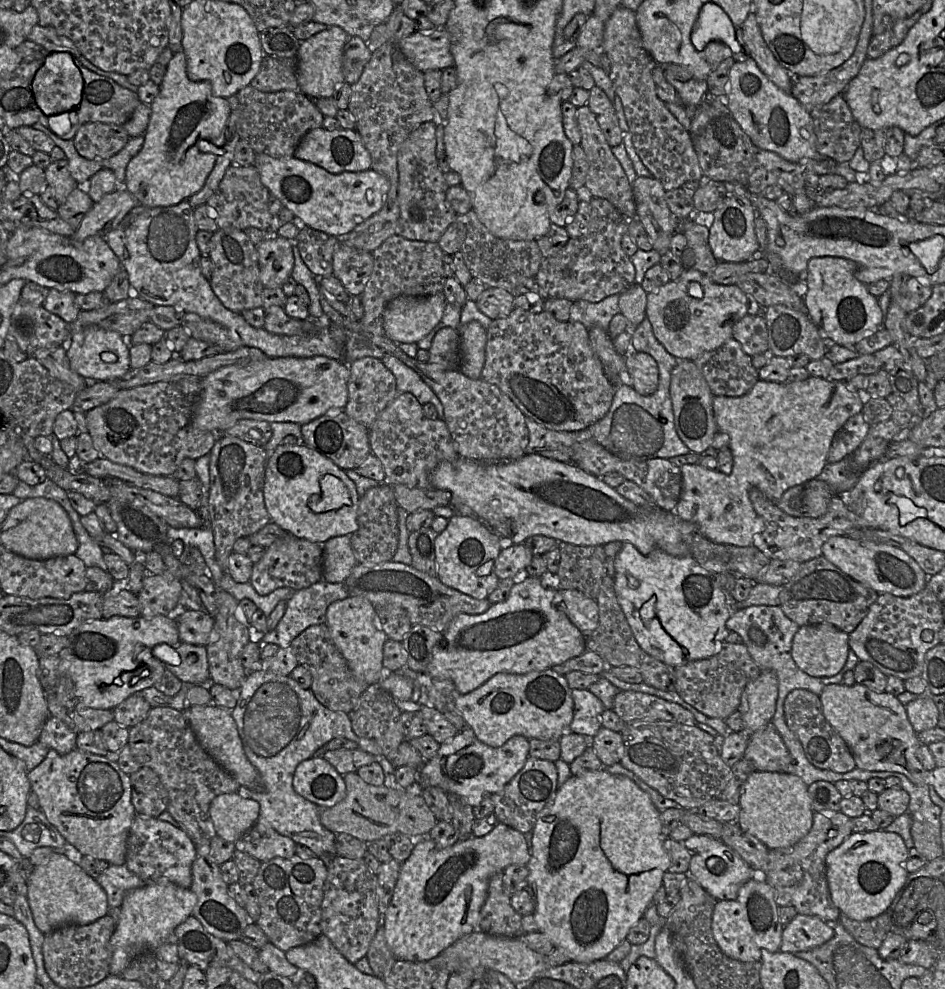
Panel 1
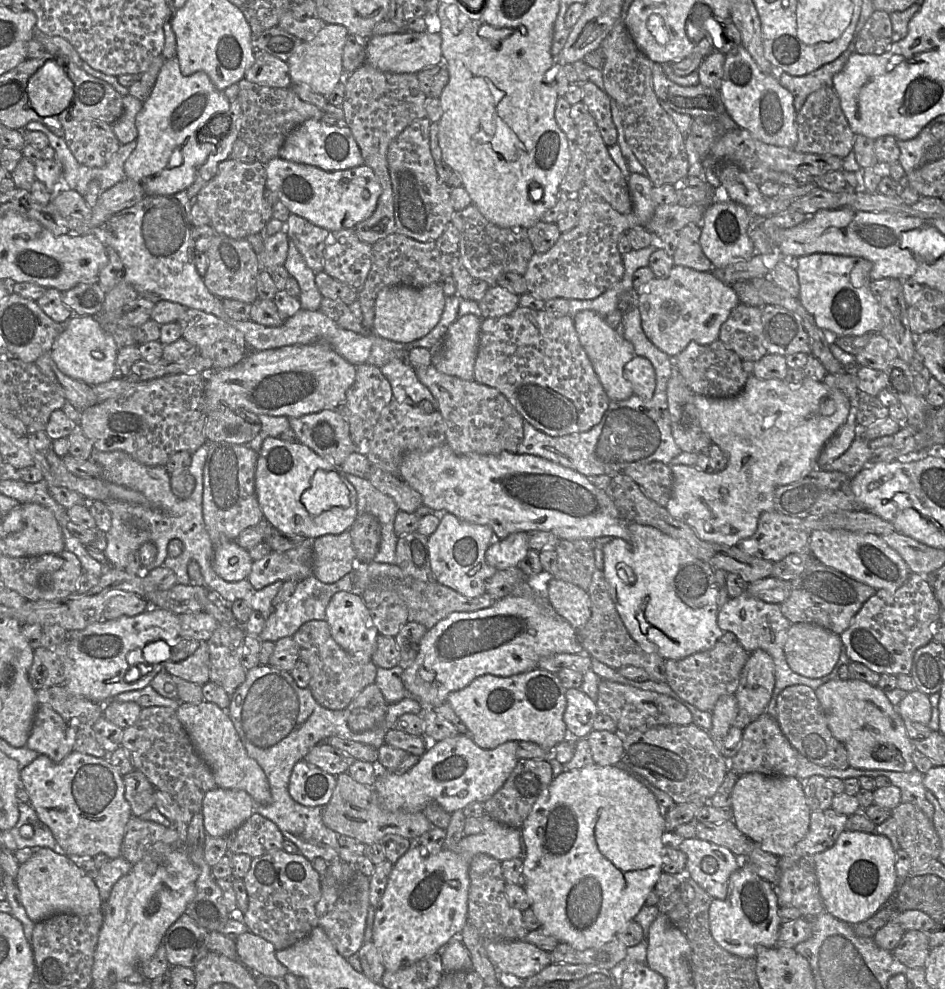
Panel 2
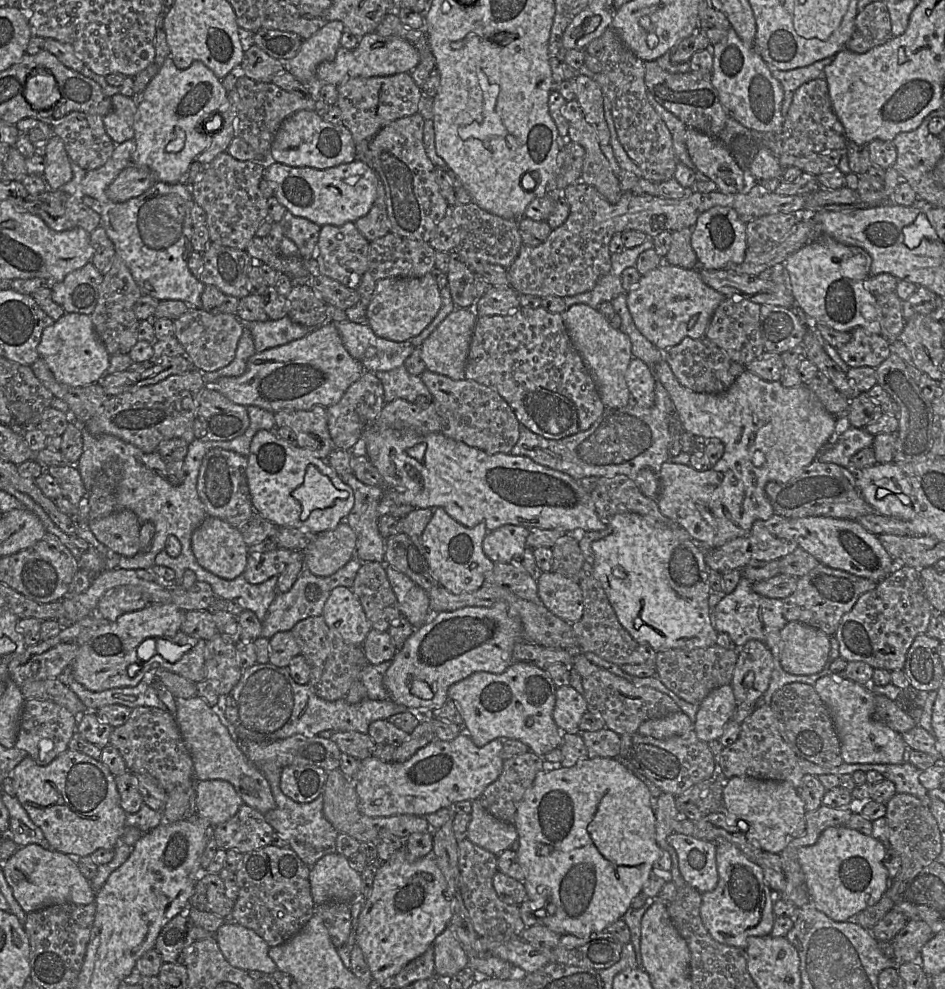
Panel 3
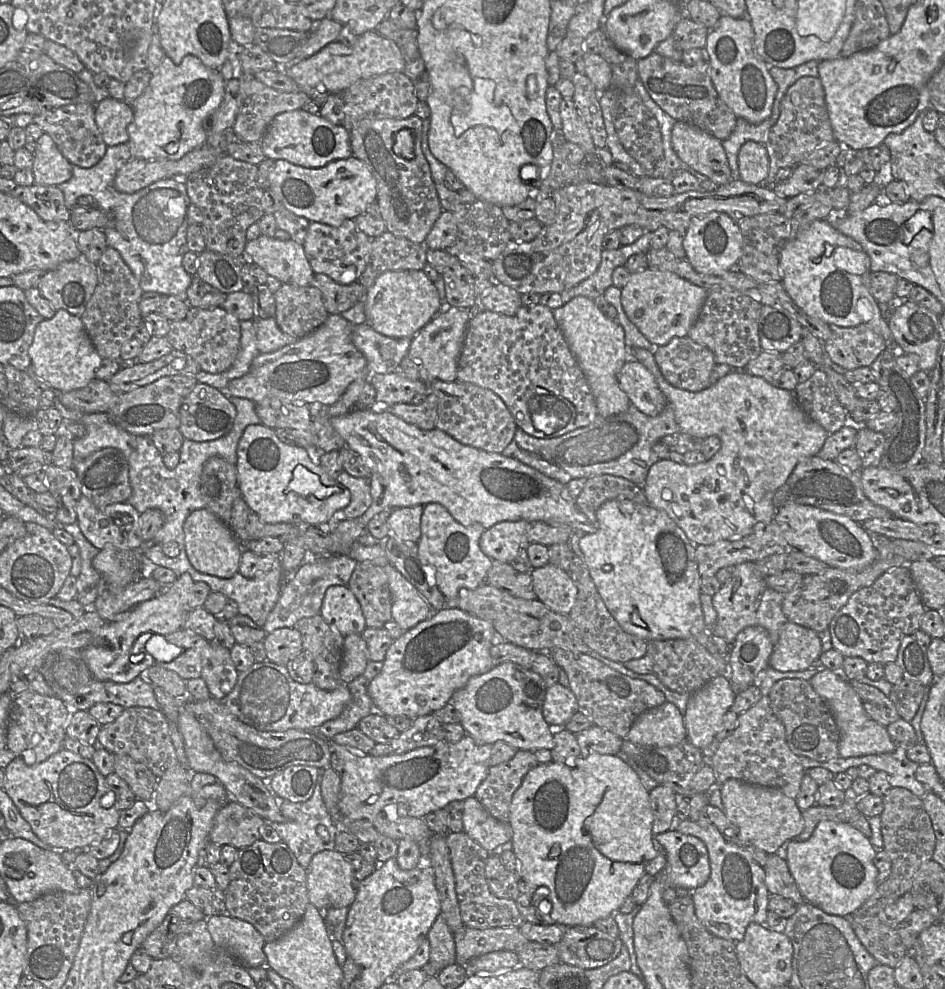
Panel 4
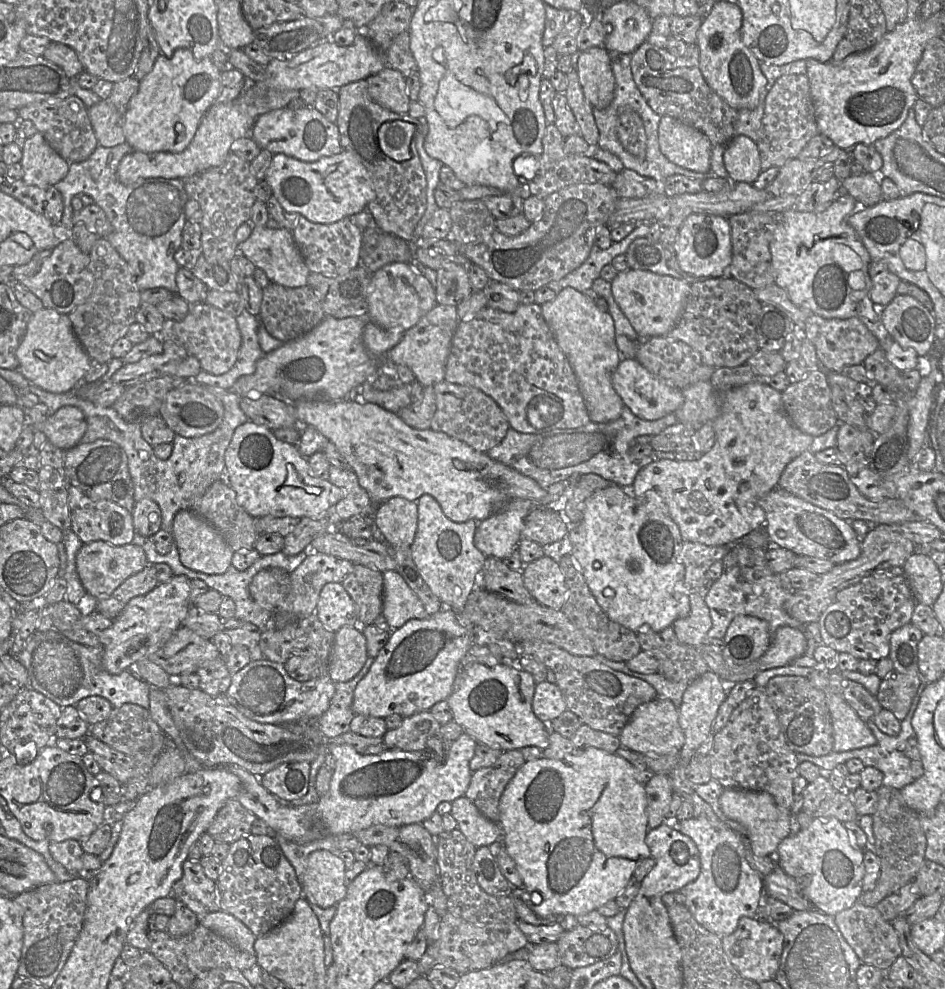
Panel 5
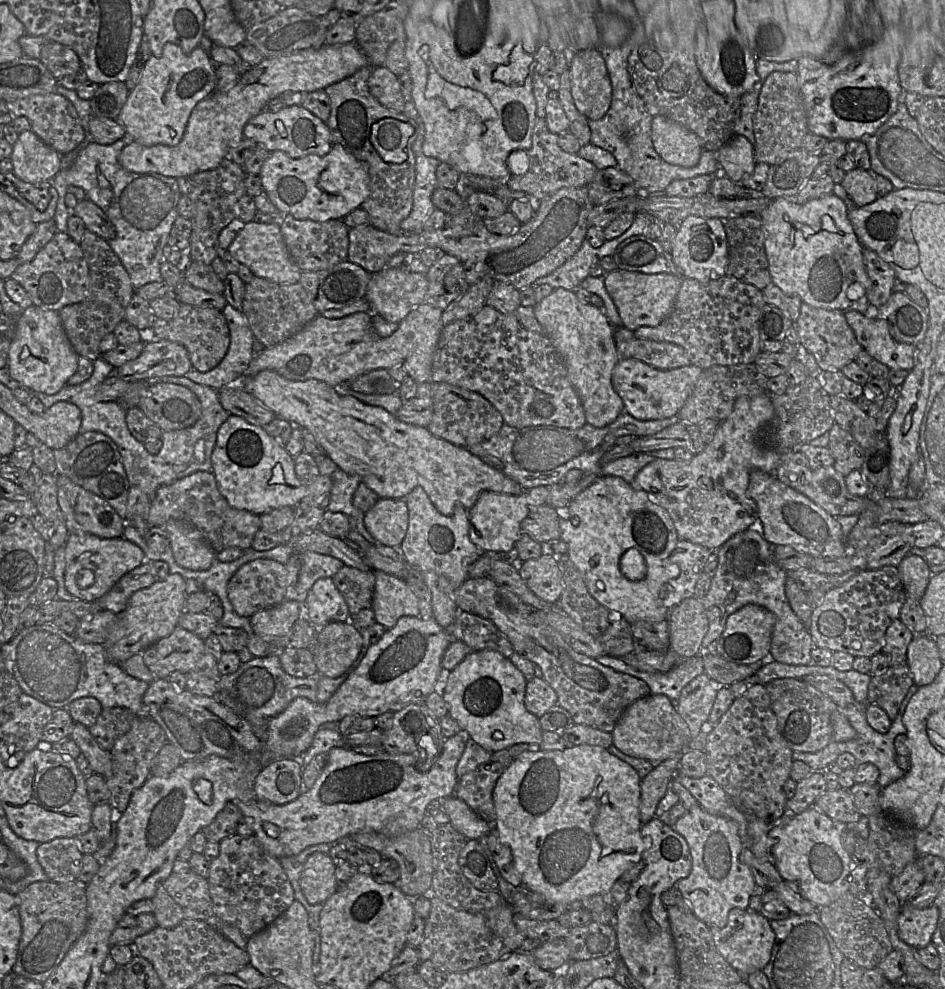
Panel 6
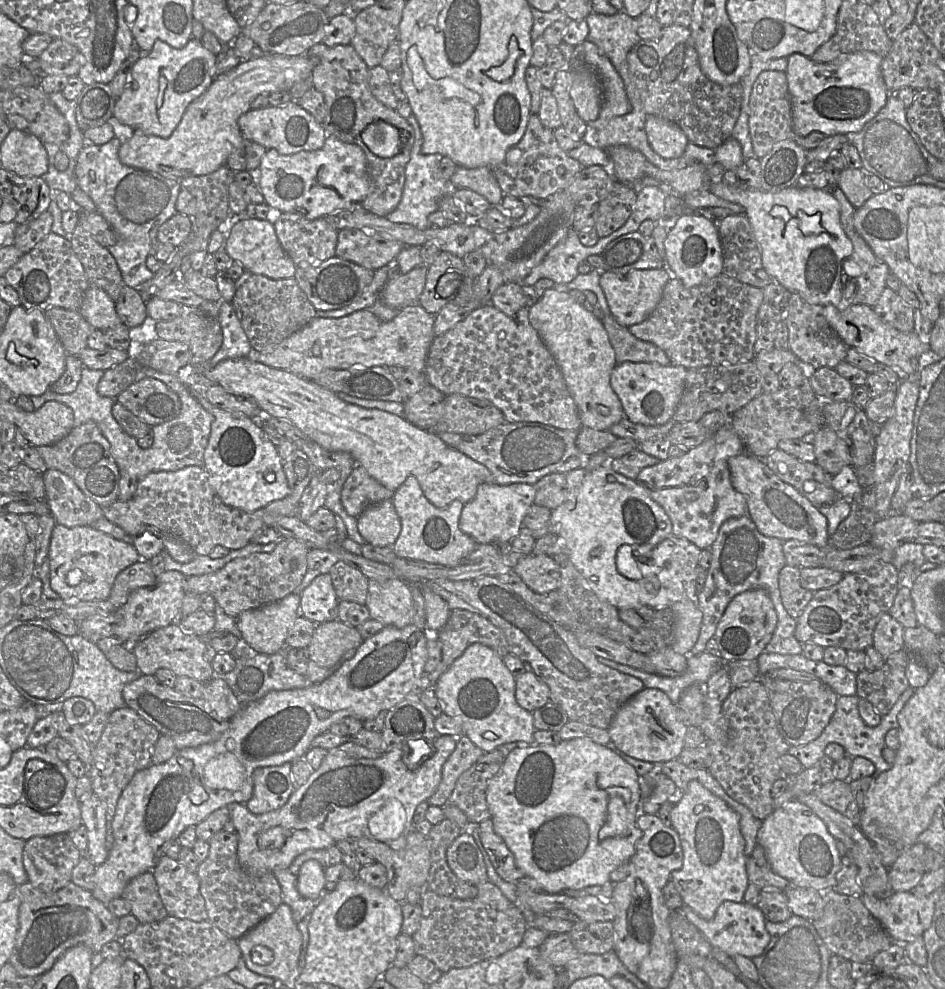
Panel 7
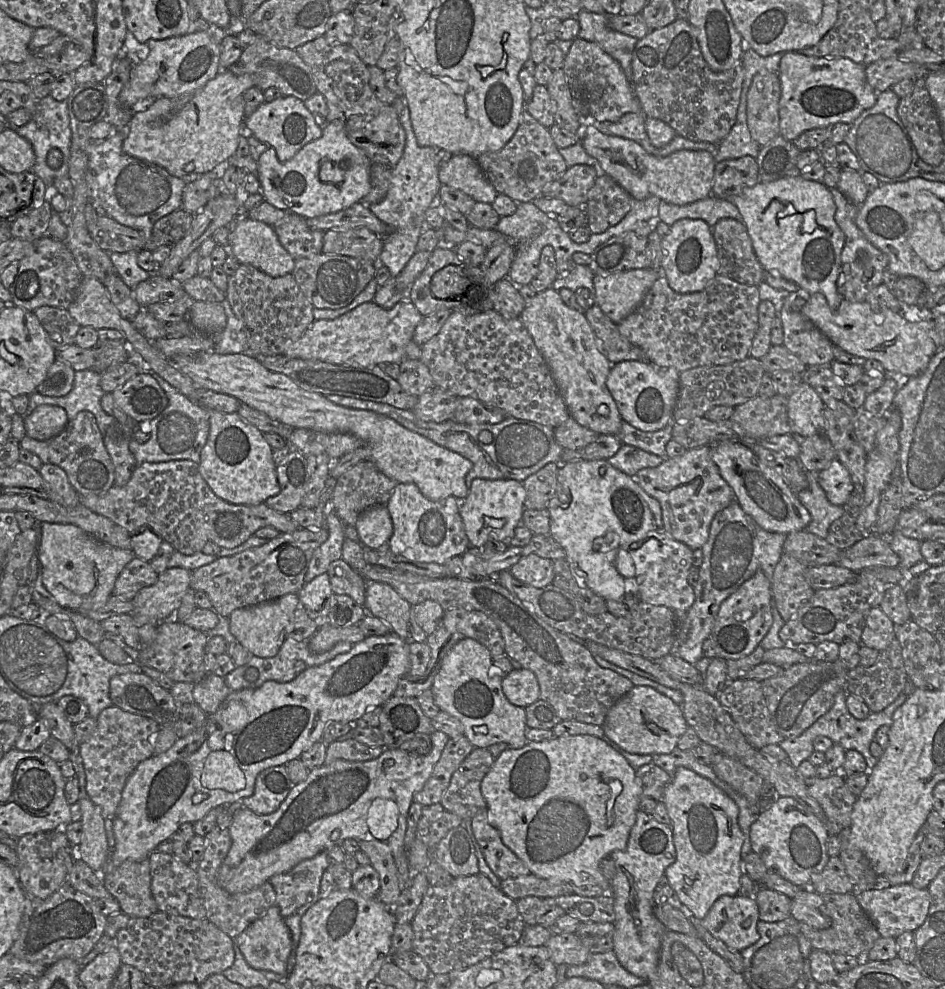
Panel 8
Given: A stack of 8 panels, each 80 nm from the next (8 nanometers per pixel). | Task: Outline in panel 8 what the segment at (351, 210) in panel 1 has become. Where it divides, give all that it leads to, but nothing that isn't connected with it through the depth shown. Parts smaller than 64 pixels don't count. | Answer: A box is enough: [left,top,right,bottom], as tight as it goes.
[257,120,371,219]

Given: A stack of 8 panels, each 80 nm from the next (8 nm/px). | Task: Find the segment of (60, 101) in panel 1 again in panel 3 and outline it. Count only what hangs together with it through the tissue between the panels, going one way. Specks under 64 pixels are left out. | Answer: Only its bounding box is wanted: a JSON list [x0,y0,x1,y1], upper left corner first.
[25,69,66,123]

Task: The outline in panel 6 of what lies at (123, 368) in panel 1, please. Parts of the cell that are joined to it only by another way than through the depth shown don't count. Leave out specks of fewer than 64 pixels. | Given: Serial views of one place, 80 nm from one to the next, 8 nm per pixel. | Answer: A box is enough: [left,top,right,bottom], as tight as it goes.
[7,305,78,395]

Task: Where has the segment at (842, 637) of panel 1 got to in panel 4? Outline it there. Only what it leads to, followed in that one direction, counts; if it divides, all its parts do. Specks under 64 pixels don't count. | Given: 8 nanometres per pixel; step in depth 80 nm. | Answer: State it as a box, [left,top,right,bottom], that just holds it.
[769,622,823,672]

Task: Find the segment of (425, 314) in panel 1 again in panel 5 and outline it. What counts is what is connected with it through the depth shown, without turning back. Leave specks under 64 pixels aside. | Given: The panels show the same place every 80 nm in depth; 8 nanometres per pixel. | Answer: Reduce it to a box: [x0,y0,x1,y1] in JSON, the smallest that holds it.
[365,263,437,331]

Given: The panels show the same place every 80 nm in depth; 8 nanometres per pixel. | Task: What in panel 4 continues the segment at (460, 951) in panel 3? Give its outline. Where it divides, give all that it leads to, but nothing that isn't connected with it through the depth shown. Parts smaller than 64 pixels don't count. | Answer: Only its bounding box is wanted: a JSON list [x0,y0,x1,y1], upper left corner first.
[427,916,456,970]

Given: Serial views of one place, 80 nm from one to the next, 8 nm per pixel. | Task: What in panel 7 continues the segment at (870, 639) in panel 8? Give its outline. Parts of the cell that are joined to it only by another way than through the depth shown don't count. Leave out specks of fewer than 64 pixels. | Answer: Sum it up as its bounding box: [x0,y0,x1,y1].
[873,613,904,659]

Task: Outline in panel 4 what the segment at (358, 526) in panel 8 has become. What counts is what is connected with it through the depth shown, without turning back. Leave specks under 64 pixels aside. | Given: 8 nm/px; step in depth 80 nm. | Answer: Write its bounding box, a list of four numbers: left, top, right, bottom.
[387,505,424,544]

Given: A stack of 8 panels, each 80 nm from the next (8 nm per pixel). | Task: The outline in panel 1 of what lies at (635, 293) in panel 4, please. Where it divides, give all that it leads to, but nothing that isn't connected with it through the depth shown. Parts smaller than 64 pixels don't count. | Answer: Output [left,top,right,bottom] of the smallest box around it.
[646,269,762,361]

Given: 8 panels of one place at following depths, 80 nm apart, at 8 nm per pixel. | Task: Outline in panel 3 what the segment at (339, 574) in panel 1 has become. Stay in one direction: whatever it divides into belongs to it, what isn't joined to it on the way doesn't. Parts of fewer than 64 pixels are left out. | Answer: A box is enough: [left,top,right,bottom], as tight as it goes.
[302,521,357,576]

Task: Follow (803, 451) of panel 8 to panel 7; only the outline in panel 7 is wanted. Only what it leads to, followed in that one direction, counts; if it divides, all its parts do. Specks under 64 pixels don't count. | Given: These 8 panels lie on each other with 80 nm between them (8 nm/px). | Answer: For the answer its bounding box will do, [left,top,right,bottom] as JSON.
[812,424,852,475]

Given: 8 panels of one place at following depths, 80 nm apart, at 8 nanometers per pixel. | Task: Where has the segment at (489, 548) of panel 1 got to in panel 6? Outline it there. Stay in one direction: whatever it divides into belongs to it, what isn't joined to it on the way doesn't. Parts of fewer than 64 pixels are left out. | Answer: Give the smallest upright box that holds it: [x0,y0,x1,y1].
[398,486,483,629]

